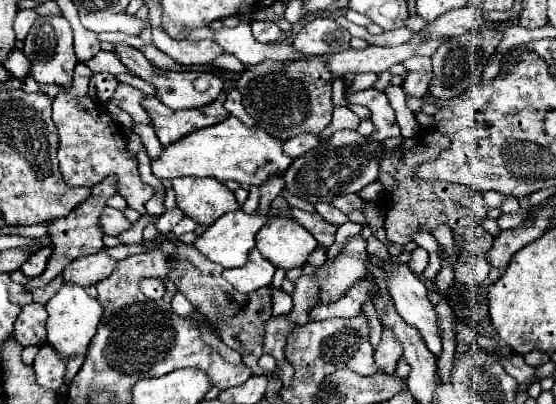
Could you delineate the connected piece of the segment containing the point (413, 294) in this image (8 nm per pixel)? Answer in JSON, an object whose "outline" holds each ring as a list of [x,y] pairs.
{"outline":[[[382,264],[382,268],[388,272],[388,288],[396,312],[406,324],[420,332],[428,350],[434,356],[440,356],[442,342],[438,330],[438,314],[428,300],[426,286],[406,264]]]}

